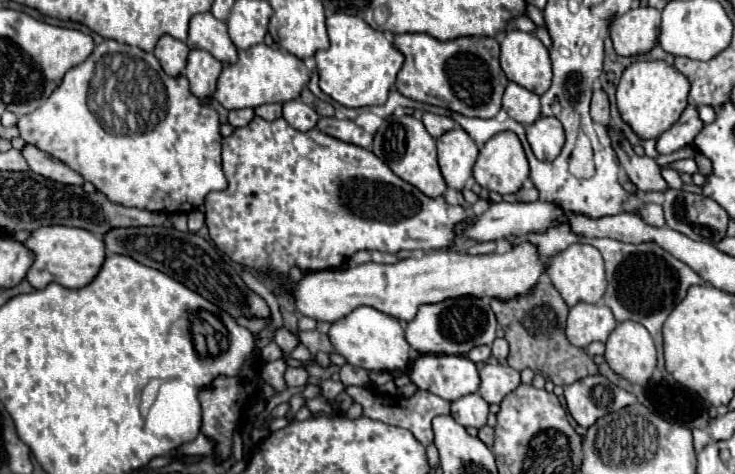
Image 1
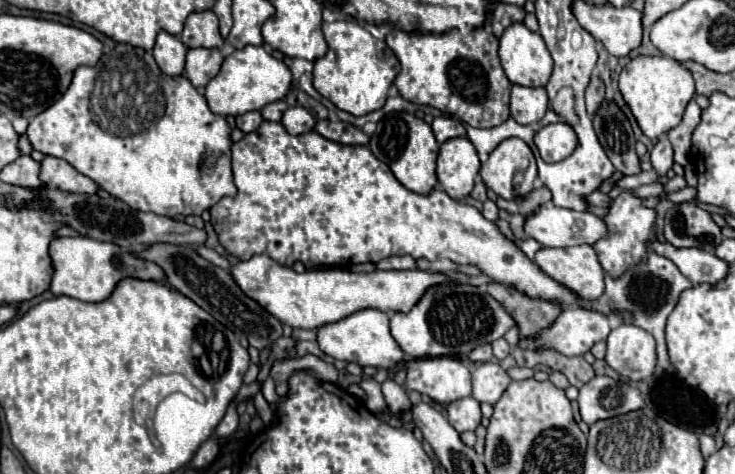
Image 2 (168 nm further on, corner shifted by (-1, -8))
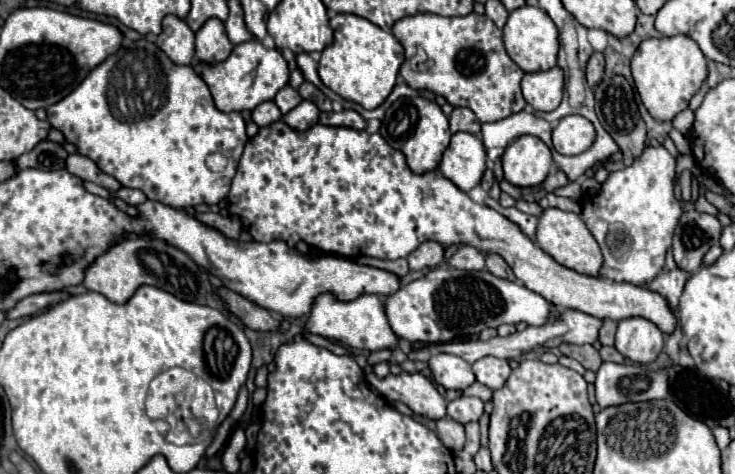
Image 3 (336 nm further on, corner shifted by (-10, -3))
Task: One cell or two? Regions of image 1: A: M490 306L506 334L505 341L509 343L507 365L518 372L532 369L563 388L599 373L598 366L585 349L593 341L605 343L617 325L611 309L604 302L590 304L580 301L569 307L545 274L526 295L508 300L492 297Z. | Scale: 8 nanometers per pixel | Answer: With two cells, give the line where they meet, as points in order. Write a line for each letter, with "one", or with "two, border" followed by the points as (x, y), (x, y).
A: two, border (569, 307), (565, 320), (565, 336), (572, 344), (584, 350)

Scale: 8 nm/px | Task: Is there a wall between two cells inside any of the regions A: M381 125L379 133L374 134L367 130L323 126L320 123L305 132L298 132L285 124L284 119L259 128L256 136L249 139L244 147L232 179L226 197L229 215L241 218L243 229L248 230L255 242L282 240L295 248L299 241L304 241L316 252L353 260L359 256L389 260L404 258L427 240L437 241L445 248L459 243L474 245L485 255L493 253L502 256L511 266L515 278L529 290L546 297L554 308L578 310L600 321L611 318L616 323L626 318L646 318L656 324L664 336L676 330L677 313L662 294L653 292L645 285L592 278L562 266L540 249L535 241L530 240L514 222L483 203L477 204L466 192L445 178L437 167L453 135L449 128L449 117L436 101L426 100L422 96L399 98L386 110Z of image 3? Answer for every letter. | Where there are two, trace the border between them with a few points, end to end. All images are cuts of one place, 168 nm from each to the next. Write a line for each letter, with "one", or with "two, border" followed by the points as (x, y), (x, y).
A: two, border (378, 133), (403, 153), (406, 163), (414, 171), (436, 170)

